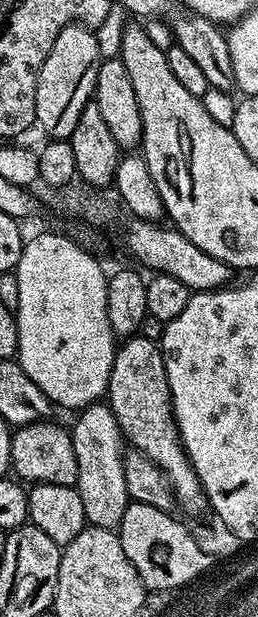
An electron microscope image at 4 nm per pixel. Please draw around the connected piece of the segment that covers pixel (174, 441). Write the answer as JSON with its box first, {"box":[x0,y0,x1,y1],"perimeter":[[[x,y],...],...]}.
{"box":[106,334,208,512],"perimeter":[[[133,334],[117,347],[114,366],[110,370],[106,403],[112,409],[114,418],[118,418],[125,441],[163,470],[176,495],[177,505],[188,512],[205,511],[208,499],[180,441],[180,431],[172,413],[170,382],[166,378],[166,366],[157,341]]]}

